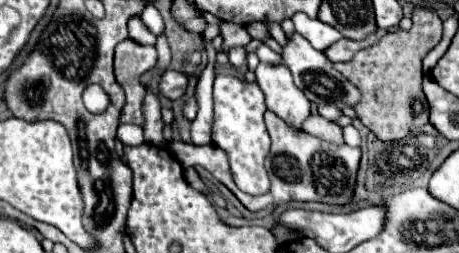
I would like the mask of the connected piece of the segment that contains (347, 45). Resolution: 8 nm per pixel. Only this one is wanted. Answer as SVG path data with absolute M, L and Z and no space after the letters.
M377 30L375 34L371 34L371 36L363 38L363 40L341 38L341 40L337 40L335 44L331 44L331 46L325 50L325 56L327 56L331 62L347 62L347 60L351 60L359 50L363 50L363 48L373 46L375 42L379 42L385 34L387 34L387 30Z

